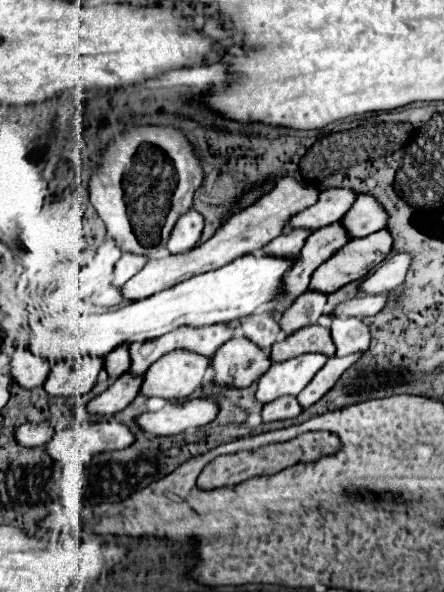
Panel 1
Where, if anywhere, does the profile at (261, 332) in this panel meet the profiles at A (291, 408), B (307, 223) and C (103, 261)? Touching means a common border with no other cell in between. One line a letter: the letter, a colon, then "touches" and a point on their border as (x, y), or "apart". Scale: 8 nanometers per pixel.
A: apart
B: apart
C: apart

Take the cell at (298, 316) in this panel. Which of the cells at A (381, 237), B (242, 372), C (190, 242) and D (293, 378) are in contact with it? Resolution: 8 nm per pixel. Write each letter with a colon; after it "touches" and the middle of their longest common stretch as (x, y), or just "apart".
A: touches (317, 291)
B: apart
C: apart
D: apart

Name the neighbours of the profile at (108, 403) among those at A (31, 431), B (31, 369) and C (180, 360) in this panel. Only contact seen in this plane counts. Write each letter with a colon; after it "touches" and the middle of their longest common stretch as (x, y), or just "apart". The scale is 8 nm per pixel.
A: apart
B: apart
C: touches (141, 384)

